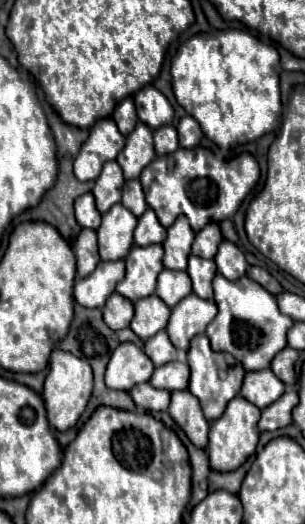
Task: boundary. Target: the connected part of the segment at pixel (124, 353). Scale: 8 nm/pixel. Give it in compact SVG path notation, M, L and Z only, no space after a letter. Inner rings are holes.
M126 342L112 352L112 358L106 368L106 384L112 390L130 392L132 386L148 382L152 372L152 360L138 346Z

